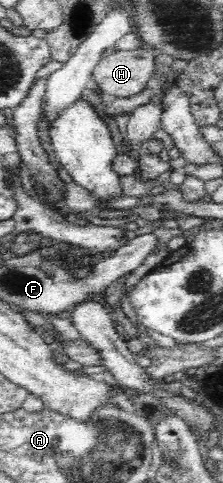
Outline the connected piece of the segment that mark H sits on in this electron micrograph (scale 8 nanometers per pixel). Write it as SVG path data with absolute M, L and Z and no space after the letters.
M143 46L136 50L117 50L106 58L101 58L94 68L92 77L100 90L115 98L130 98L146 89L146 84L155 75L156 56L158 52Z

